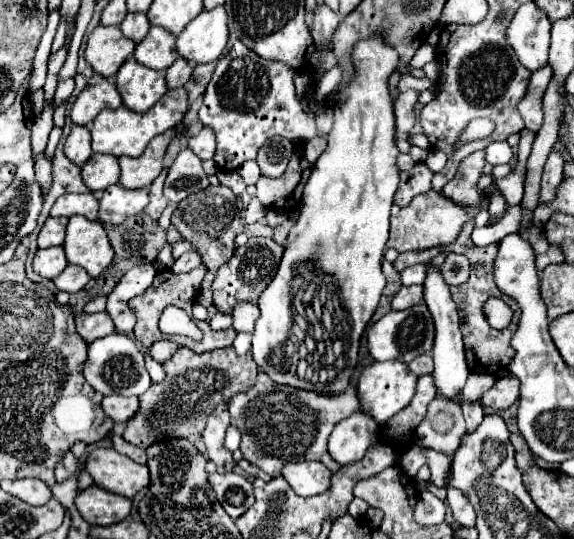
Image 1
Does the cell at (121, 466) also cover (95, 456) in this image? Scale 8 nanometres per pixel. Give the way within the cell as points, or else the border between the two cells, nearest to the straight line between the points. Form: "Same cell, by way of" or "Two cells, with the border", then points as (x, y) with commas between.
Same cell, by way of (119, 460)

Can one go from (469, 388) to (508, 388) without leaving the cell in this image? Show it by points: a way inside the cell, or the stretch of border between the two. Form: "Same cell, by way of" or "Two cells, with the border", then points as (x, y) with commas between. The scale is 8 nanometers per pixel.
Two cells, with the border (480, 400), (480, 397), (482, 397), (482, 395), (486, 393), (486, 391), (492, 390), (492, 387), (496, 384), (498, 376)

